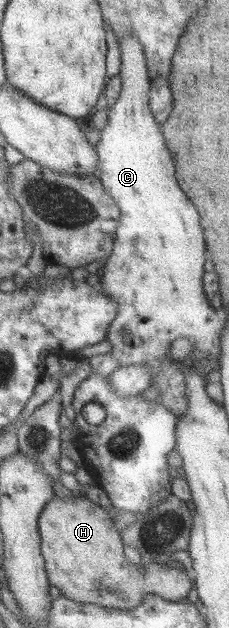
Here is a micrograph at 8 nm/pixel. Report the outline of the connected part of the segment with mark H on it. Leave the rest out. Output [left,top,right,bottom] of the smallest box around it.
[41,494,195,611]

